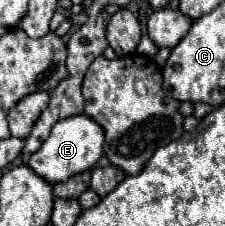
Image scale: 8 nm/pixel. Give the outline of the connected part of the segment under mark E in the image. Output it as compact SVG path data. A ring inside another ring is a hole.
M79 114L59 120L53 126L49 138L43 142L43 146L37 152L33 152L25 164L53 186L57 182L65 182L67 178L79 172L93 170L101 154L103 154L103 128L97 122L91 122L91 118L87 118L85 114Z

